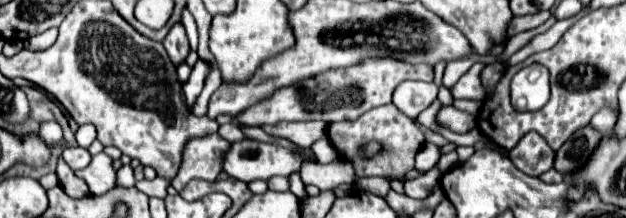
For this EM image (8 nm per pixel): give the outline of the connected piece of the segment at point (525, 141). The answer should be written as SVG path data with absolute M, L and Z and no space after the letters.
M528 132L514 150L510 150L512 164L528 174L528 176L540 176L548 172L554 164L554 150L538 136L538 132Z

